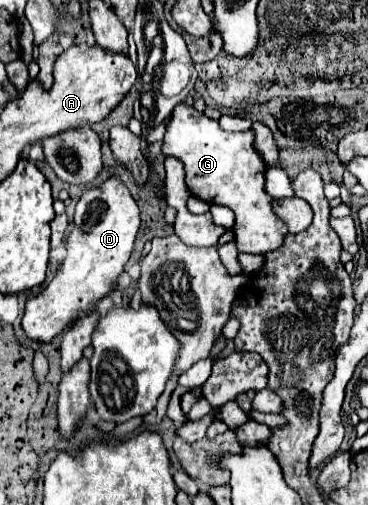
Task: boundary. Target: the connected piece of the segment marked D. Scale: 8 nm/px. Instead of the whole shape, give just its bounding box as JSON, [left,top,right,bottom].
[21,176,139,344]

